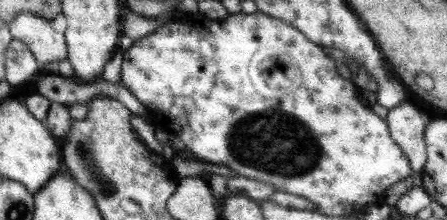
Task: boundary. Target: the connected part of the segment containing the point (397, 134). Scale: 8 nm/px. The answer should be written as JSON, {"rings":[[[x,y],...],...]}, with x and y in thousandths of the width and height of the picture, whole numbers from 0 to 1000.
{"rings":[[[893,468],[868,500],[861,550],[870,573],[872,623],[902,677],[933,805],[951,745],[951,582],[940,545],[940,514],[913,468]]]}

